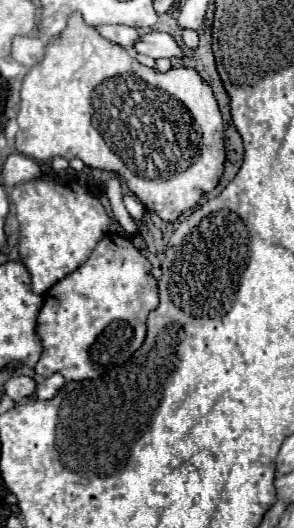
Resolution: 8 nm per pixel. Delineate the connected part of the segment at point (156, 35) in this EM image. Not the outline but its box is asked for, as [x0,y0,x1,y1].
[132,31,180,59]

